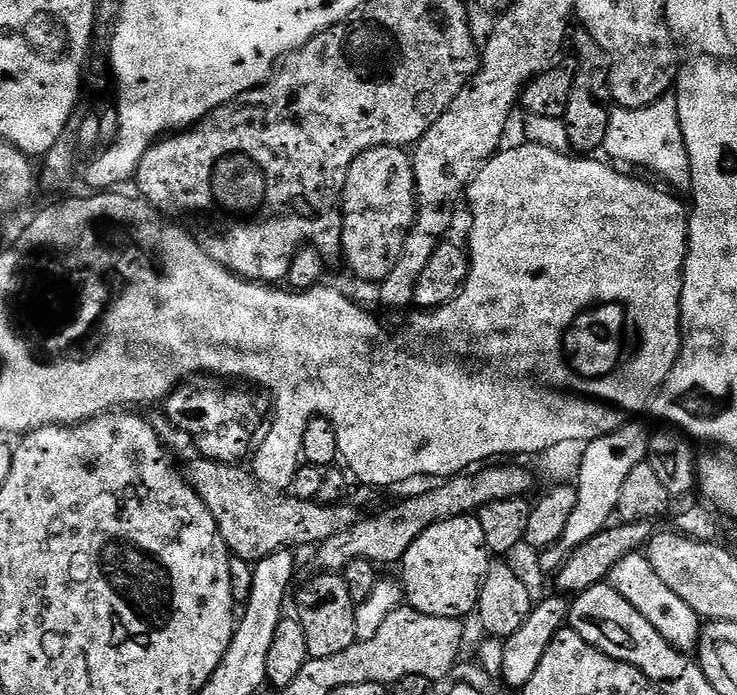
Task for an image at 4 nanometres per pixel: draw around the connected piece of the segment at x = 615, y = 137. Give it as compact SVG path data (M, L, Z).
M675 95L658 98L645 108L613 107L610 111L610 126L606 126L602 152L609 161L617 165L633 164L636 168L645 168L646 171L661 176L665 185L673 184L668 185L673 189L691 189L690 154L686 150L686 138L682 134L682 122L678 118L678 102Z

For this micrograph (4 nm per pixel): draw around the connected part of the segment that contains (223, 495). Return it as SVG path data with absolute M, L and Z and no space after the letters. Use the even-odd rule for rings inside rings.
M195 459L186 467L188 482L198 498L206 502L210 514L214 514L229 553L238 559L257 562L276 551L295 549L295 544L318 546L326 538L334 538L334 534L354 526L358 519L357 509L347 502L322 504L300 500L295 494L277 494L265 488L247 467Z

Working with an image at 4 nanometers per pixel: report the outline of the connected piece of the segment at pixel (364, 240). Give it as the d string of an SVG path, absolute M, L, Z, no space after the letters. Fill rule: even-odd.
M365 148L346 174L342 258L360 280L384 280L398 262L416 217L411 155L403 148Z

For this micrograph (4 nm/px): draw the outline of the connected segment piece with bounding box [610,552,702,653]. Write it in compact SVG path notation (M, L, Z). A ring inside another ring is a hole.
M631 552L622 558L622 562L614 566L610 583L618 594L622 594L622 598L626 598L626 602L630 602L630 606L634 606L634 610L638 610L638 614L642 614L642 618L646 618L646 622L650 622L650 626L654 626L654 630L658 630L658 634L662 634L662 638L666 638L666 642L687 653L699 645L702 627L700 616L694 614L694 610L690 610L690 606L686 606L678 594L667 588L666 582L662 582L658 574L654 574L654 566L650 566L647 555Z

